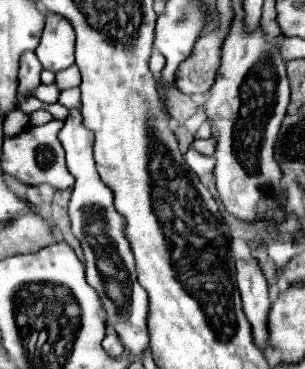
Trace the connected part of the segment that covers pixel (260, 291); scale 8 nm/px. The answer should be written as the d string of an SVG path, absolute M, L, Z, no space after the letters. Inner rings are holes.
M254 257L238 259L236 269L238 269L238 289L244 303L244 313L252 325L254 341L262 351L266 351L268 349L266 321L268 321L268 309L270 309L266 277L262 275L262 269Z

